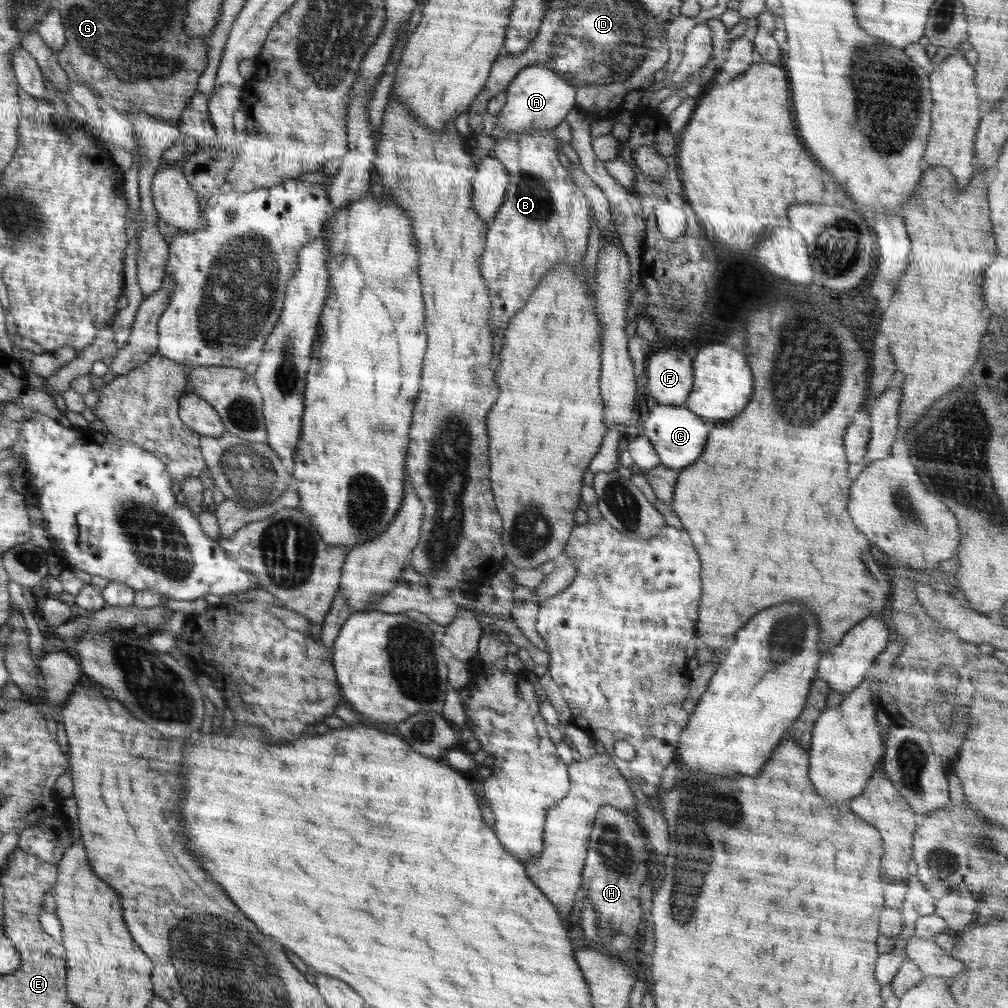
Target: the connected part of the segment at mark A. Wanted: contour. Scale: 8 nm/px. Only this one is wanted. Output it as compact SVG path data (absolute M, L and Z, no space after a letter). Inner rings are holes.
M534 63L523 68L507 86L506 103L499 114L494 116L495 123L504 128L504 135L528 133L542 129L554 129L565 120L566 115L575 108L576 89L563 77L557 75L546 65Z

